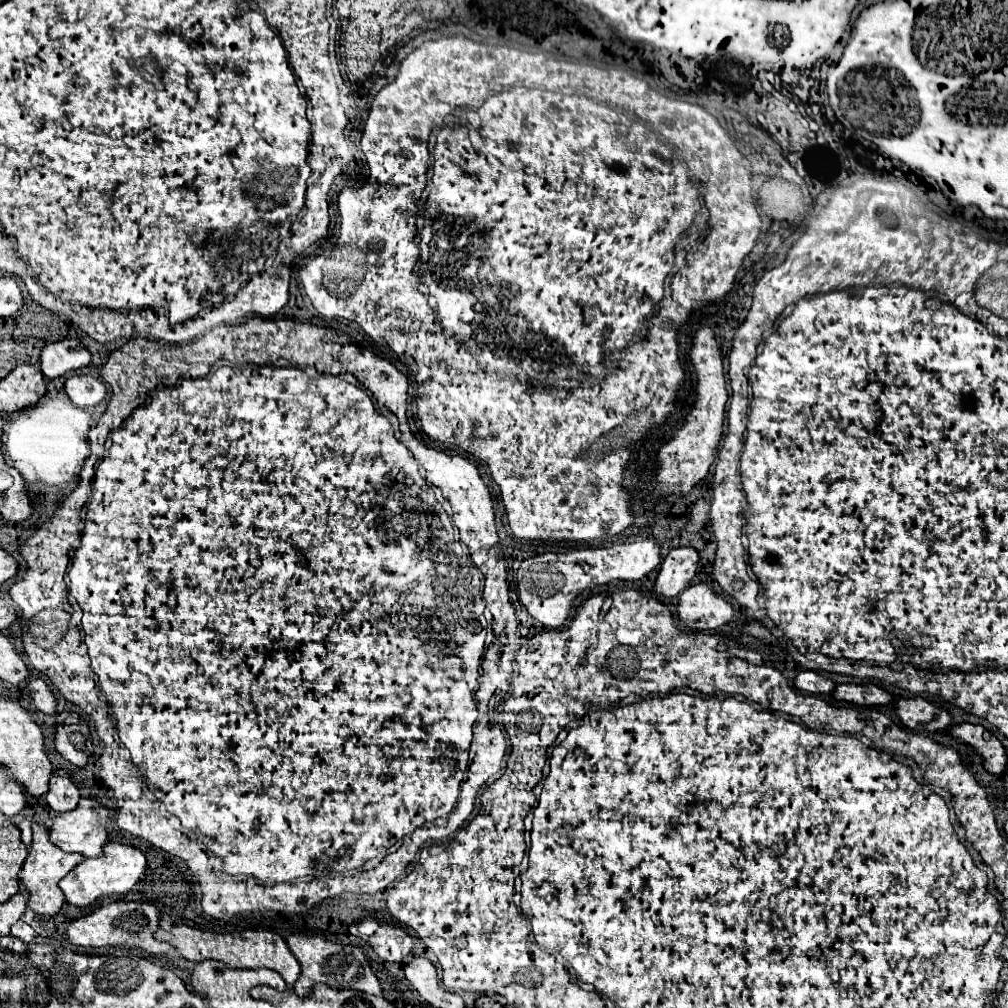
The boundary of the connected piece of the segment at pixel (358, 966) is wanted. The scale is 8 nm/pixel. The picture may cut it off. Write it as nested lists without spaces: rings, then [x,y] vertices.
[[[289,936],[287,944],[301,964],[301,976],[299,976],[297,984],[293,986],[295,994],[307,996],[313,992],[313,986],[317,986],[317,984],[327,984],[331,988],[349,988],[349,990],[359,990],[359,992],[377,994],[377,996],[383,994],[381,982],[373,974],[371,966],[361,964],[361,960],[367,962],[367,958],[363,956],[363,950],[359,946],[337,944],[337,942],[325,940],[321,936]]]

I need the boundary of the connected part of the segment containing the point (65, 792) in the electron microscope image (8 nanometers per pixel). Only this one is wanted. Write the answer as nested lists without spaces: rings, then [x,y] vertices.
[[[55,774],[49,780],[49,792],[45,794],[47,804],[55,810],[55,812],[69,812],[77,806],[79,802],[79,788],[71,782],[69,776],[59,776]]]

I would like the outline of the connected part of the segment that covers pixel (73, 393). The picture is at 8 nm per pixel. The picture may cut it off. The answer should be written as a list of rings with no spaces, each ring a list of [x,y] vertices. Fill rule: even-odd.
[[[71,376],[71,378],[67,378],[65,380],[65,392],[71,398],[71,402],[81,406],[81,408],[97,406],[107,396],[105,384],[93,376]]]

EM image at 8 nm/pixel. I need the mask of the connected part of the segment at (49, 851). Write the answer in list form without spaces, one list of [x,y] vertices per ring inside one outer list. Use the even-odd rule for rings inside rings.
[[[33,824],[33,844],[29,846],[29,856],[19,872],[19,880],[25,884],[25,888],[29,890],[29,902],[27,906],[41,916],[55,916],[63,902],[65,896],[61,892],[61,888],[57,886],[61,878],[65,878],[77,864],[81,864],[85,858],[81,854],[69,854],[59,850],[51,840],[49,840],[49,828],[43,824]]]

